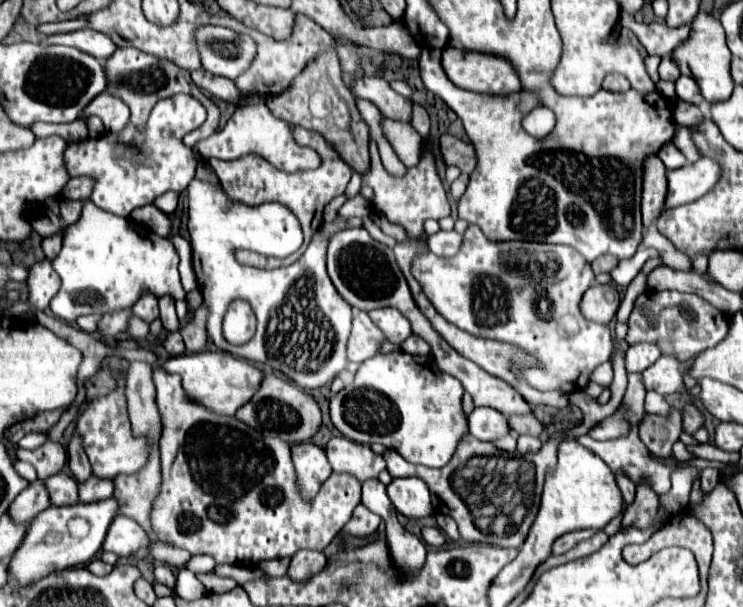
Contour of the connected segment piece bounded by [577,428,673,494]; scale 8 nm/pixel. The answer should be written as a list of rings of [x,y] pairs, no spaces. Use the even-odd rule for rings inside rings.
[[[631,428],[629,436],[619,440],[587,440],[587,436],[579,436],[577,442],[591,452],[595,452],[613,472],[623,470],[633,482],[639,482],[641,478],[647,478],[651,488],[655,488],[657,494],[667,494],[671,488],[669,474],[673,466],[665,466],[649,456],[649,450],[643,446],[643,442],[637,436],[637,428]]]

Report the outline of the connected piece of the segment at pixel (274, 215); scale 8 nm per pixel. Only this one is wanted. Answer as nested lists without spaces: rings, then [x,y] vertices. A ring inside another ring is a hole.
[[[193,178],[187,186],[189,198],[189,240],[192,263],[199,290],[207,304],[207,334],[211,342],[235,356],[251,362],[267,364],[287,374],[305,390],[321,388],[335,376],[347,370],[345,342],[351,332],[351,306],[335,292],[333,282],[325,270],[325,254],[329,234],[317,230],[307,254],[303,254],[291,266],[277,270],[249,268],[237,262],[237,250],[249,250],[249,234],[257,230],[269,230],[273,222],[279,222],[279,202],[247,206],[231,200],[223,188],[215,188],[209,182]],[[233,300],[245,300],[251,304],[257,316],[255,336],[241,346],[227,344],[221,334],[223,316]]]

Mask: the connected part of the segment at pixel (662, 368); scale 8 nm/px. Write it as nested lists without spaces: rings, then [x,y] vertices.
[[[663,354],[653,366],[643,372],[643,382],[647,390],[655,390],[659,394],[675,394],[687,392],[681,374],[681,360],[675,354]]]

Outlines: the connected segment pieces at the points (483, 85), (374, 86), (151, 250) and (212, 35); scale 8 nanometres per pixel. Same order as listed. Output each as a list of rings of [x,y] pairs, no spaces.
[[[447,46],[443,50],[443,70],[447,74],[447,78],[463,88],[463,90],[471,90],[477,94],[497,94],[497,96],[509,96],[521,90],[521,82],[513,70],[513,66],[509,66],[509,62],[497,58],[497,56],[489,56],[489,54],[479,54],[479,52],[463,52],[457,48]]]
[[[363,76],[355,82],[353,94],[357,98],[373,102],[383,116],[399,122],[409,122],[411,120],[411,102],[403,96],[399,96],[391,86],[381,80],[381,78],[369,78]]]
[[[87,204],[87,208],[83,208],[83,216],[79,218],[79,222],[75,222],[71,228],[65,230],[63,248],[59,256],[53,260],[53,270],[61,278],[61,288],[51,300],[49,308],[57,318],[75,322],[83,314],[107,314],[119,308],[131,308],[145,290],[153,292],[155,296],[171,294],[173,300],[183,300],[185,290],[181,286],[177,266],[179,266],[179,254],[169,238],[159,238],[155,232],[151,232],[143,224],[137,224],[131,218],[115,216],[111,212],[95,208],[95,204]]]
[[[203,26],[195,34],[201,62],[207,72],[235,80],[251,66],[257,44],[251,36],[233,32],[223,26]]]

